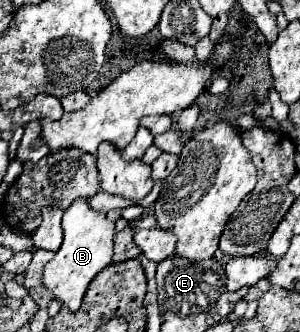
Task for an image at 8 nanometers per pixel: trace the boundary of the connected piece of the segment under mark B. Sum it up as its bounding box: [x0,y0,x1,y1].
[43,199,115,313]

